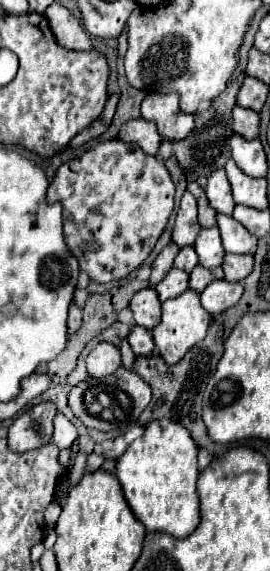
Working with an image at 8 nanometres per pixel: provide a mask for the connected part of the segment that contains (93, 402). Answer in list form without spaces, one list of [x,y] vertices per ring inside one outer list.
[[[119,369],[113,375],[105,377],[105,379],[85,379],[83,383],[75,385],[69,393],[69,407],[73,411],[73,415],[91,429],[97,431],[115,431],[119,435],[123,435],[129,427],[133,427],[139,419],[139,415],[143,413],[143,409],[149,405],[151,401],[151,387],[133,371],[127,369]]]

